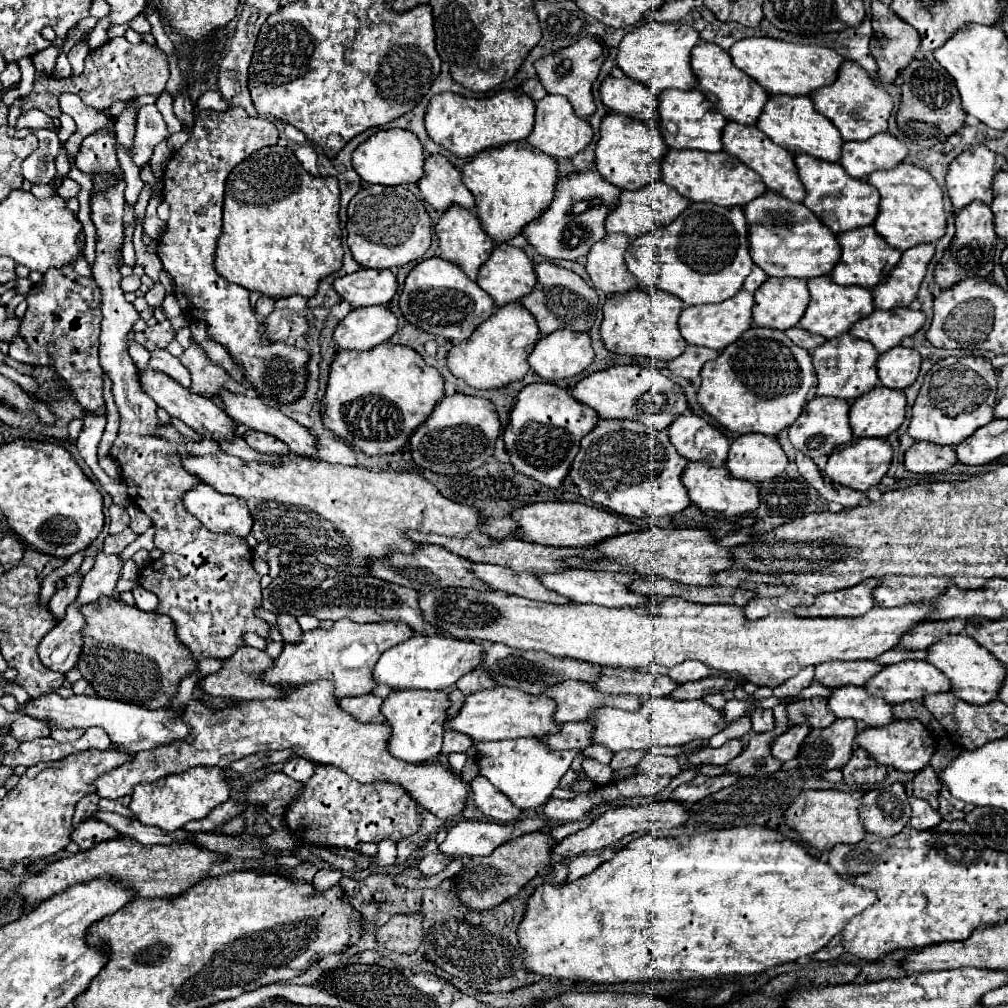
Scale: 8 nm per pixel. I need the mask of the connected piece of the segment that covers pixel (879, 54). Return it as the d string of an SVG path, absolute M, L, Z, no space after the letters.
M873 1L871 3L871 11L873 11L873 37L871 37L871 55L877 61L877 75L879 81L883 85L893 83L897 73L907 67L911 63L911 59L915 57L917 49L919 49L919 35L913 27L909 27L907 23L903 23L903 19L899 19L887 5L883 5L881 1Z

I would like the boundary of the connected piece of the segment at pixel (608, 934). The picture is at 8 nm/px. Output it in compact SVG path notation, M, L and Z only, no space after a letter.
M746 825L733 829L719 829L709 833L694 834L681 837L657 837L645 835L631 841L627 847L615 853L613 859L599 865L593 873L563 885L543 883L539 885L531 897L527 899L525 917L517 927L519 947L523 949L523 967L531 973L539 973L543 977L553 979L575 979L575 981L589 981L589 983L637 983L637 981L689 981L689 979L717 979L717 977L735 977L735 975L755 975L767 969L773 969L783 963L789 963L813 955L823 949L843 927L845 923L865 911L869 905L875 903L875 895L869 889L855 887L843 881L827 863L811 857L807 849L791 839L783 839L777 831L764 825Z

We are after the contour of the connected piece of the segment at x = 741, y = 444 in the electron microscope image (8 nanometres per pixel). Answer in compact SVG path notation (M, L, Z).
M747 433L731 443L727 469L733 477L751 483L779 477L787 467L787 455L775 437L763 433Z

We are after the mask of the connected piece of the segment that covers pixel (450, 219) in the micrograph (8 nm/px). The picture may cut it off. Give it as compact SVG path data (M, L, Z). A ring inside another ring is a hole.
M453 205L441 215L439 223L435 225L435 233L439 239L439 257L449 263L455 263L465 275L469 275L475 281L479 267L489 259L495 245L493 239L481 229L477 215L465 207Z

